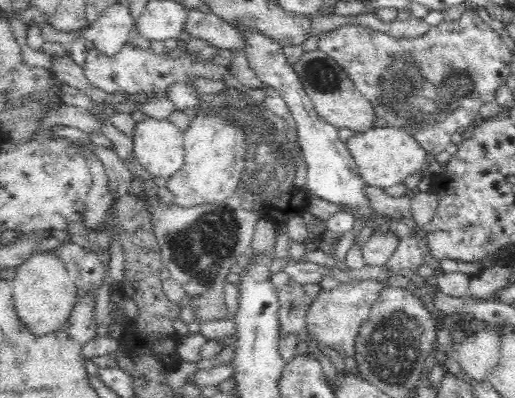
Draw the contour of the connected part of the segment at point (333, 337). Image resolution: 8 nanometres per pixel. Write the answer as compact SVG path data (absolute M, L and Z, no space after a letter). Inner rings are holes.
M372 279L351 280L330 290L321 290L306 311L306 331L320 345L338 351L342 357L356 353L355 343L360 326L369 318L373 303L380 297L382 283Z

